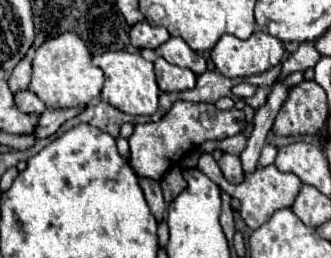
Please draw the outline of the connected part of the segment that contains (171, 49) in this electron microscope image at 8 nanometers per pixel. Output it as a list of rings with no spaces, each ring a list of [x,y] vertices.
[[[171,37],[171,39],[165,41],[163,45],[159,45],[159,47],[155,49],[155,53],[157,53],[159,57],[167,59],[167,61],[173,63],[173,65],[191,69],[195,75],[201,75],[201,73],[205,71],[205,67],[207,67],[205,59],[203,59],[199,53],[195,53],[181,37]]]

